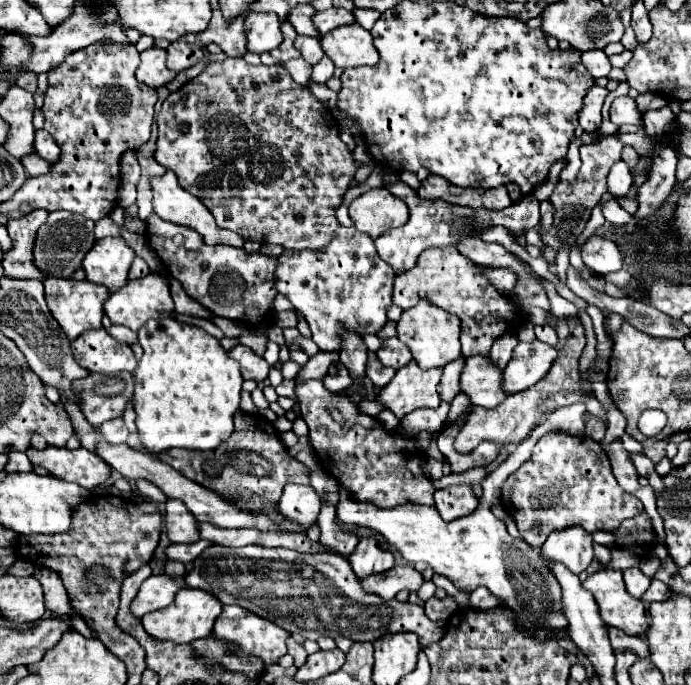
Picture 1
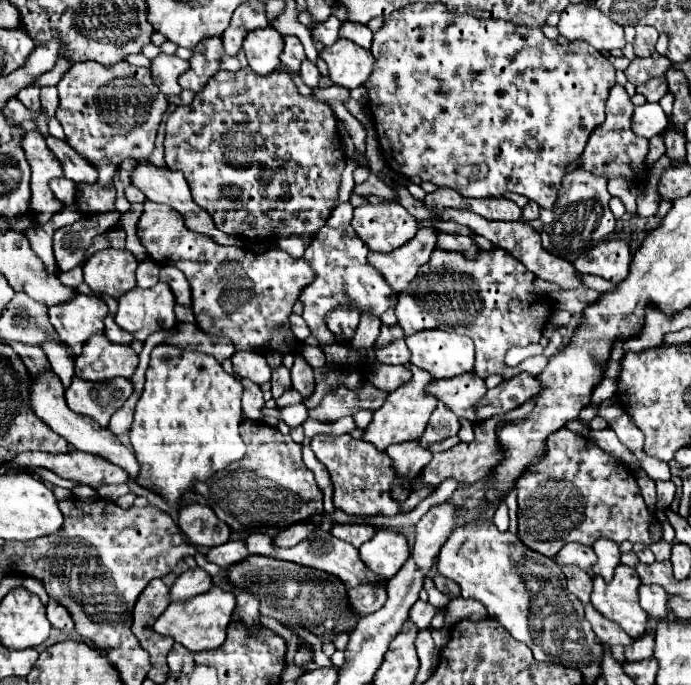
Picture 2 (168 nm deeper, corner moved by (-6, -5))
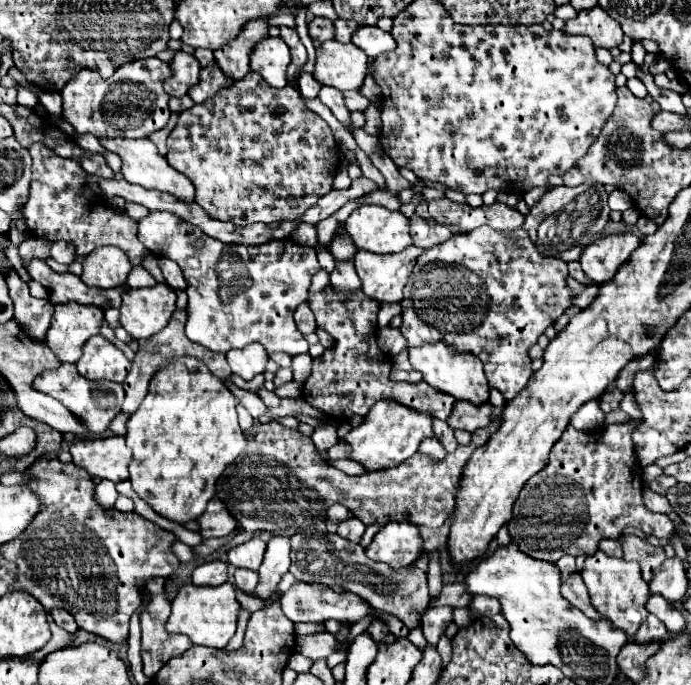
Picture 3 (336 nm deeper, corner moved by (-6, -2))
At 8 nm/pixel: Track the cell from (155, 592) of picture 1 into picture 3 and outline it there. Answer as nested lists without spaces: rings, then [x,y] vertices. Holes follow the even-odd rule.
[[[211,561],[195,567],[193,571],[193,583],[195,585],[223,585],[227,581],[227,563],[223,561]]]

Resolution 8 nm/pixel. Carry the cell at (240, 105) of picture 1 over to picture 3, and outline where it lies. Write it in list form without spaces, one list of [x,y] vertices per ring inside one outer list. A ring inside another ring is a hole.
[[[253,71],[231,87],[221,89],[209,101],[183,111],[177,127],[167,139],[167,147],[169,165],[191,179],[195,187],[195,203],[199,203],[209,217],[231,221],[241,227],[249,223],[269,225],[279,219],[293,221],[295,217],[301,217],[331,191],[331,183],[341,163],[341,151],[329,125],[301,101],[297,89],[291,85],[273,89]]]

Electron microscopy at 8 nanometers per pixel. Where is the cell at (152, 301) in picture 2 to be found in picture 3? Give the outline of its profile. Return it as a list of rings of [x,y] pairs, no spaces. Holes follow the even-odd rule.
[[[169,285],[129,289],[123,295],[121,325],[133,339],[159,333],[175,311],[175,291]]]

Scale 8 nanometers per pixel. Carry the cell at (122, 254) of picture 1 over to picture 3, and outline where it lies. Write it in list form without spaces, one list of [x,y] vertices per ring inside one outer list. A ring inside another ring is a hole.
[[[101,247],[83,259],[81,281],[89,287],[111,289],[125,285],[129,271],[131,263],[125,257],[125,253],[121,253],[121,249]]]

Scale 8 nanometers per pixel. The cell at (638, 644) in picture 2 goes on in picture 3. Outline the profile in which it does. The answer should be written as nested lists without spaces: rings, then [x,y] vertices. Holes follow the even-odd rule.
[[[649,615],[647,621],[641,625],[641,629],[635,633],[635,641],[637,643],[647,643],[647,641],[653,641],[653,639],[663,639],[665,635],[667,635],[665,625],[657,617]]]

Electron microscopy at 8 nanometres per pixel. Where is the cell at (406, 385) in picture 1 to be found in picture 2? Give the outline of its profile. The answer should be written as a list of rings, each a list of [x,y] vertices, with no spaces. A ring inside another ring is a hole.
[[[411,368],[411,380],[407,380],[405,384],[401,384],[395,392],[391,392],[385,400],[385,404],[375,410],[373,414],[373,420],[363,436],[363,440],[371,442],[377,450],[385,450],[389,444],[395,444],[395,442],[405,442],[405,440],[419,440],[419,436],[423,434],[427,422],[429,422],[429,416],[431,412],[435,410],[437,406],[437,400],[433,400],[433,396],[425,396],[425,388],[435,382],[429,372],[425,370],[419,370],[419,368]]]

